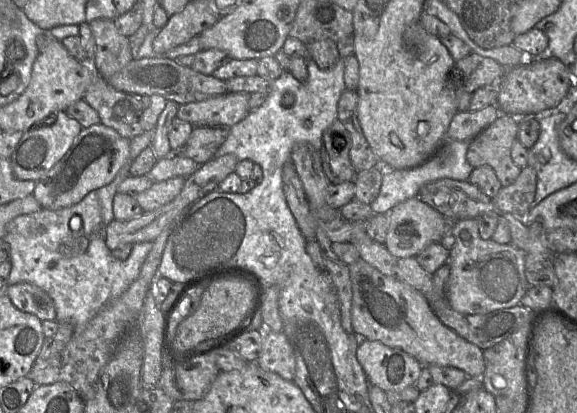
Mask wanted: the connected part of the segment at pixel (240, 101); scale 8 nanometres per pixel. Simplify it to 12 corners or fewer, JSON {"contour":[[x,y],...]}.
{"contour":[[228,92],[179,106],[195,127],[232,127],[250,112],[249,94]]}

